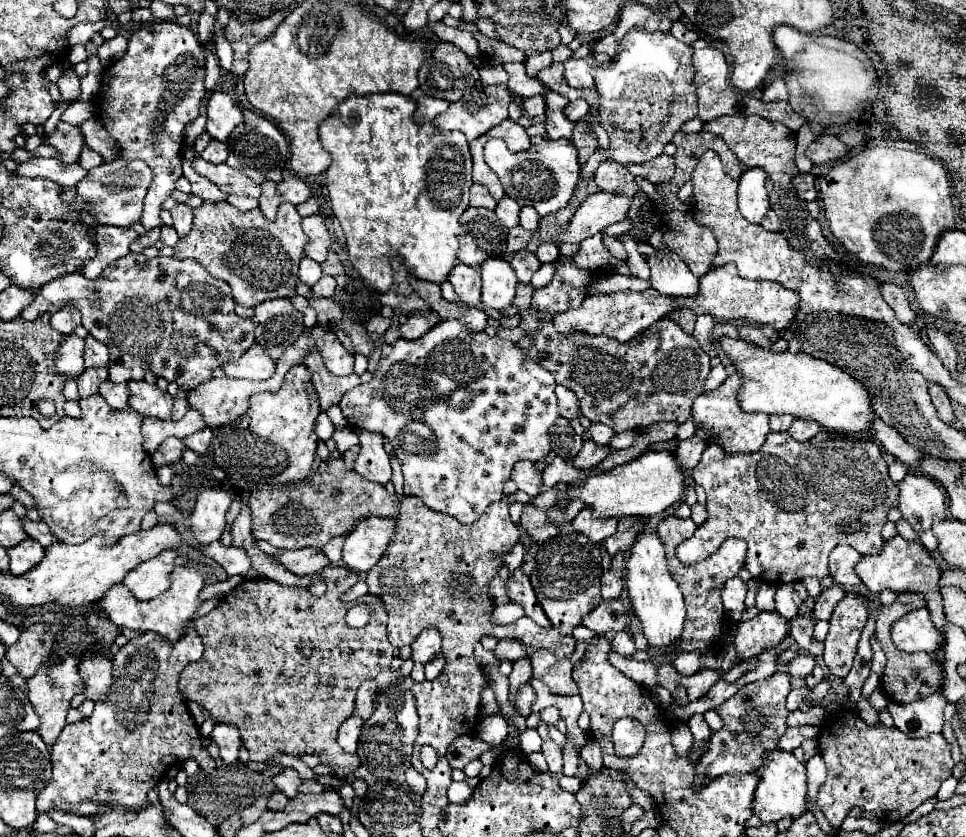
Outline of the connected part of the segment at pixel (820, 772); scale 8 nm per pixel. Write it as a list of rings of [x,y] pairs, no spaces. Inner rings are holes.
[[[816,754],[806,762],[806,766],[808,766],[808,794],[810,794],[812,802],[816,802],[818,790],[820,790],[822,782],[826,780],[826,764],[824,764],[822,756]]]

